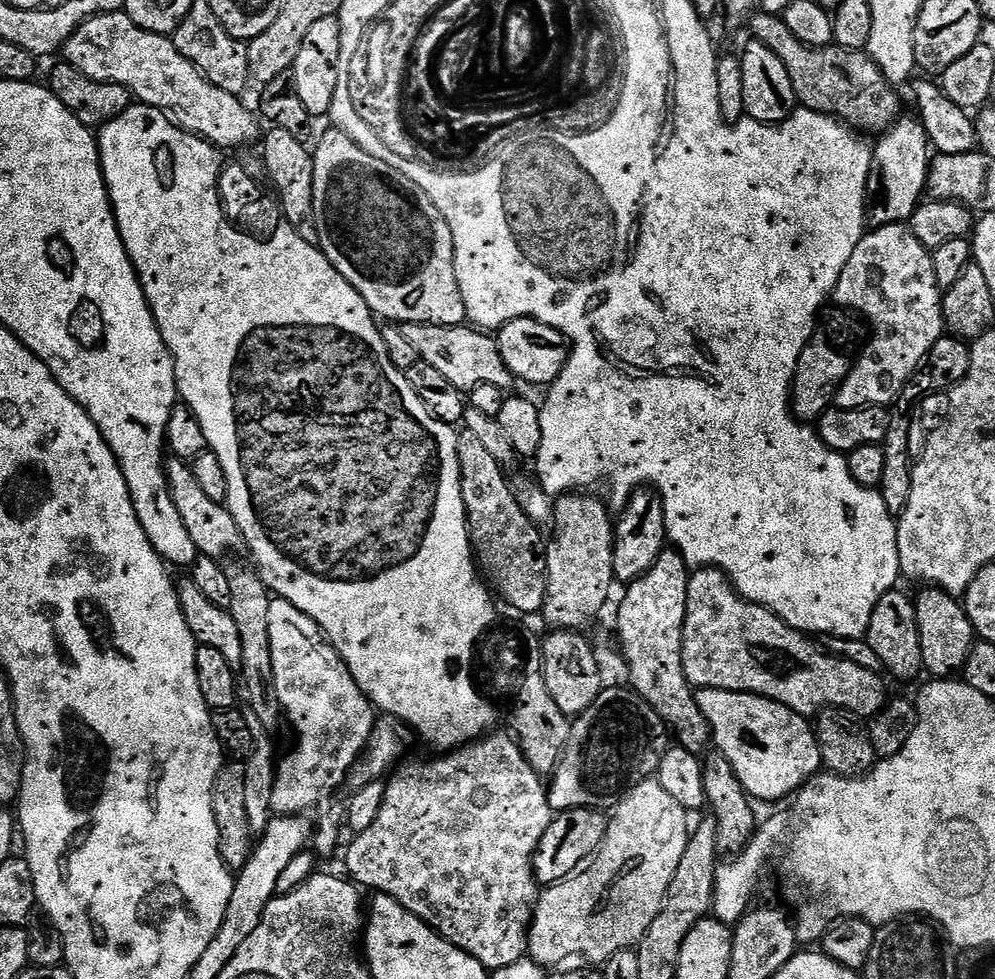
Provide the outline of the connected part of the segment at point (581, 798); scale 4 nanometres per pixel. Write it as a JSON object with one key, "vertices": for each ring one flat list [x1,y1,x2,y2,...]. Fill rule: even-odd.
{"vertices":[[605,687,599,703,617,704,624,712,589,710,575,717,572,745,557,762,552,784,550,780,547,785,553,813,568,812,572,808,615,809,639,784,655,777,670,746,670,733,664,719,650,705,641,702,631,687]]}

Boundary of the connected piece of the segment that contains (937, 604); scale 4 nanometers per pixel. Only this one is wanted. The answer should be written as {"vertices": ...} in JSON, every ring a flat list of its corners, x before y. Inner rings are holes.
{"vertices":[[931,586,915,593,914,603,918,618,918,642,922,642,924,672,932,678,952,678,963,673,966,658,970,658,970,650,978,640,963,603,950,593]]}

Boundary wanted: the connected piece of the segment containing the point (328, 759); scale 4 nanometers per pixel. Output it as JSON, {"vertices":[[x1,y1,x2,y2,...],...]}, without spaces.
{"vertices":[[279,598,270,602,270,658,274,658,274,686,278,690,280,706,296,735,296,749,279,761,276,770,272,810,276,816,299,816,308,814,319,804,330,803,332,795,346,784,356,761,364,755,378,712,358,682,354,682,344,660,322,629,305,612]]}

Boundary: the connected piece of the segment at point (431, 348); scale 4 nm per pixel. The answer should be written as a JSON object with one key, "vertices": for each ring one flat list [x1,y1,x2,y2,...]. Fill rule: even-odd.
{"vertices":[[401,324,399,327,402,335,410,341,410,346,418,350,420,358,461,390,471,390,480,384,493,384,508,390,514,384,512,371,504,365,499,343,475,327,458,324]]}

